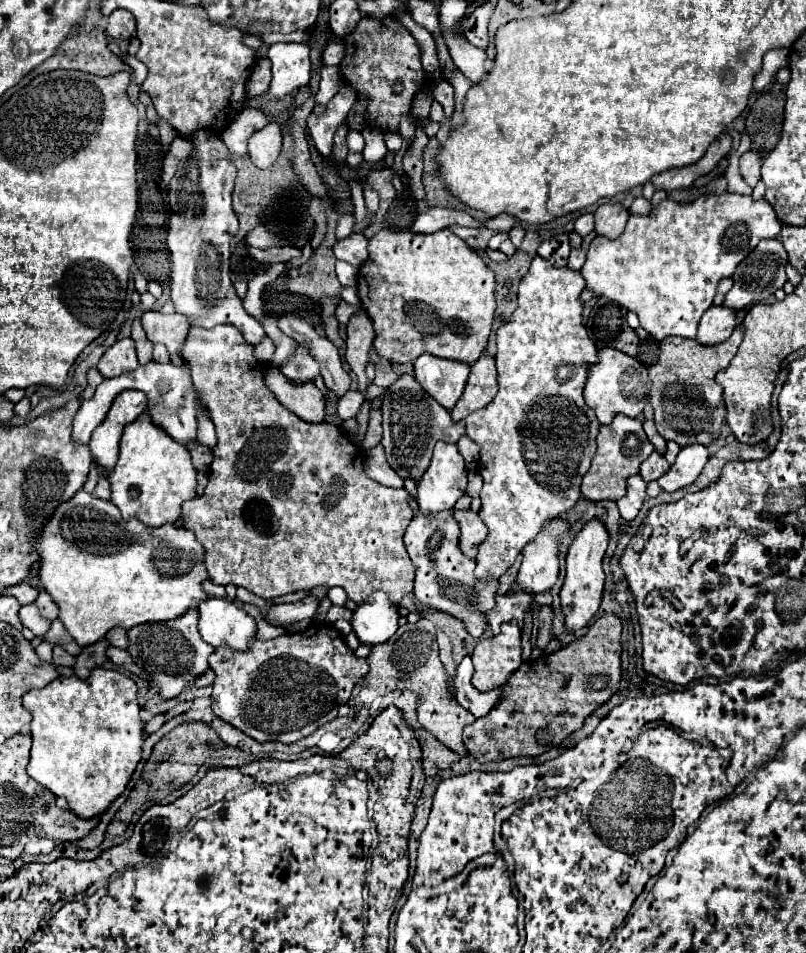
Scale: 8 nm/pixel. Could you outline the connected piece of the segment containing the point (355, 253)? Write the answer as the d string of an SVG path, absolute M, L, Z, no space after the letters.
M349 235L345 239L339 239L333 245L333 253L337 259L343 259L355 267L361 267L367 261L367 239L363 235Z

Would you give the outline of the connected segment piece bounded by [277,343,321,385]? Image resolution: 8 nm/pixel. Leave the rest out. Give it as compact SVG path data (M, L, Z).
M295 343L295 355L289 357L285 363L281 363L277 369L287 377L293 385L303 383L315 383L315 379L321 375L319 363L309 355L309 347L305 343Z

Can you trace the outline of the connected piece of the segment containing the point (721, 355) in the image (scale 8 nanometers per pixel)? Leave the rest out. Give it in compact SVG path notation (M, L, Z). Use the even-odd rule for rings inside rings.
M741 322L731 337L717 345L701 345L695 339L667 337L659 343L659 361L649 367L651 387L651 405L655 409L655 425L663 439L675 441L681 447L701 443L709 445L721 435L725 423L725 403L723 387L715 383L715 373L731 363L743 340L744 326Z

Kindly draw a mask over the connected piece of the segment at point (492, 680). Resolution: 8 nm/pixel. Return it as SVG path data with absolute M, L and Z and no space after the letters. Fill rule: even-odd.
M505 623L493 639L483 639L473 651L475 673L471 683L477 691L491 691L507 683L521 667L521 631L517 623Z

